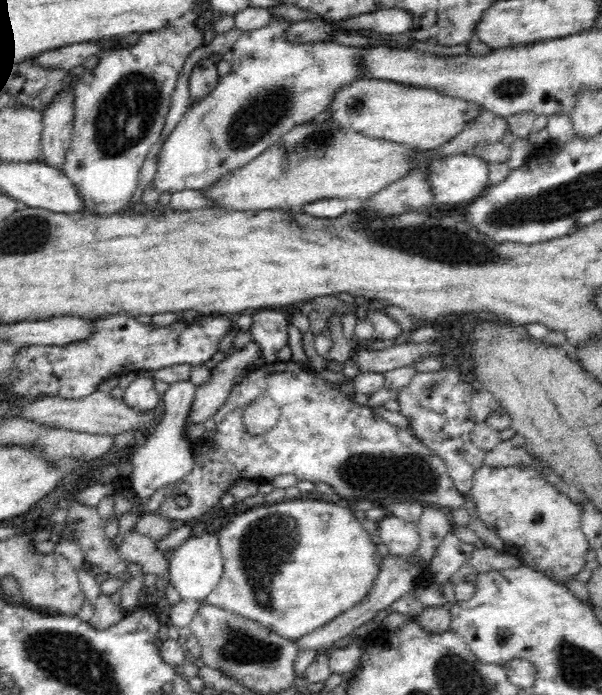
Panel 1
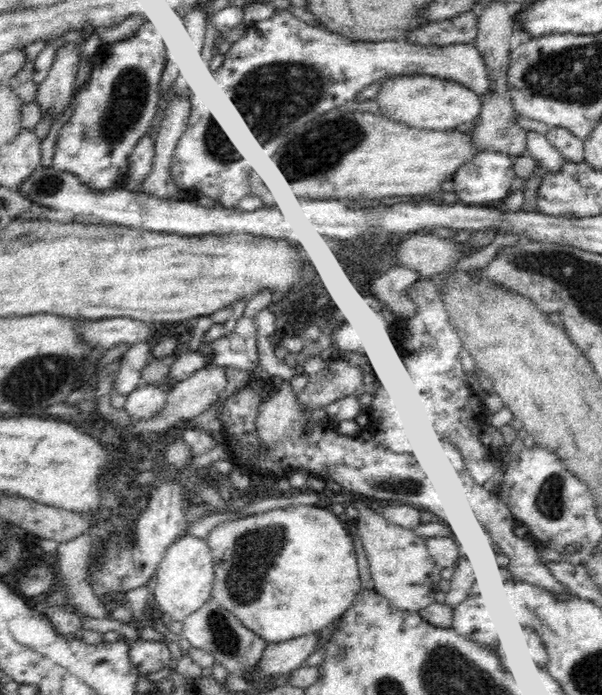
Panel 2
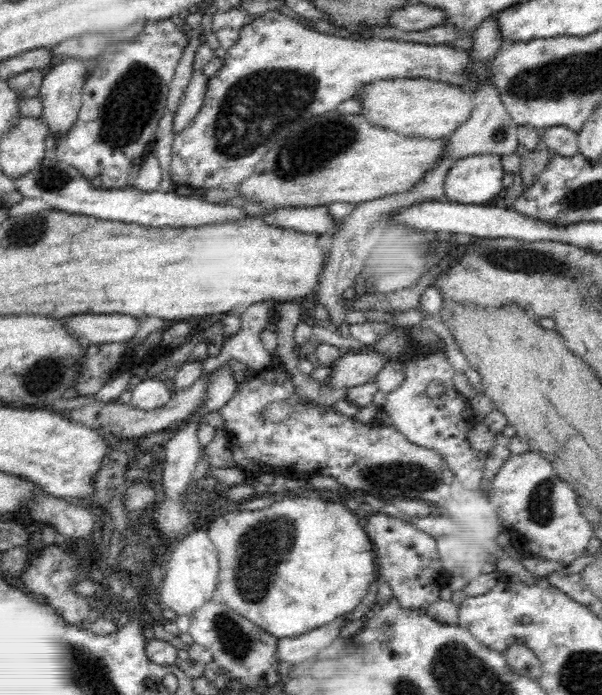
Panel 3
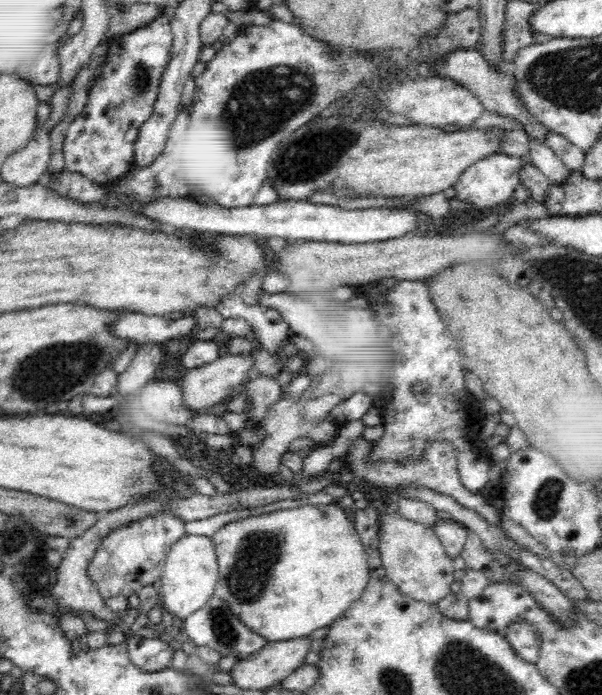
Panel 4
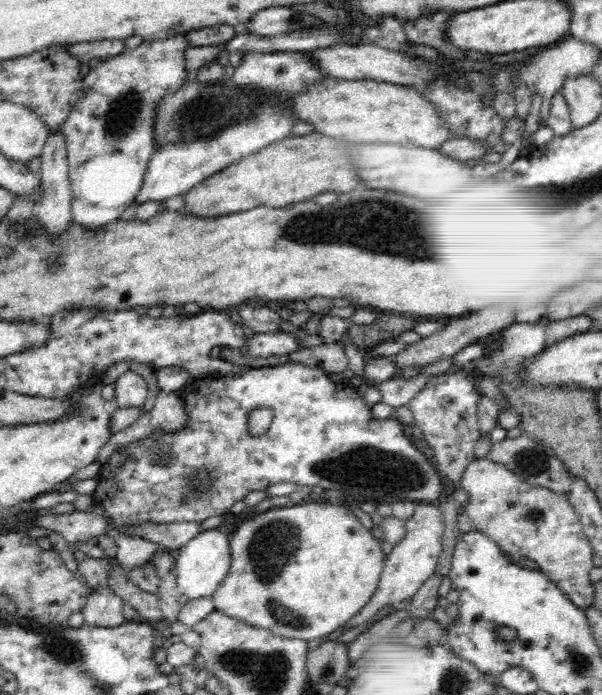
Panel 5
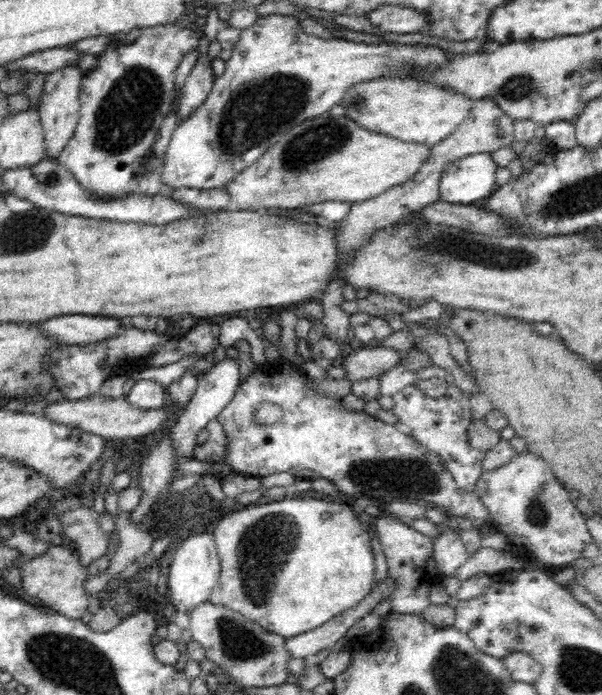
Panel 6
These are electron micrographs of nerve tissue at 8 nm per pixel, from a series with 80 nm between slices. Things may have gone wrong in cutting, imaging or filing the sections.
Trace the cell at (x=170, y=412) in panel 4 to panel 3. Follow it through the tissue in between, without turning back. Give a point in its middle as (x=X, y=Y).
(x=151, y=394)

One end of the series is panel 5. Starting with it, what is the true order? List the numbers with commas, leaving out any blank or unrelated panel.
5, 1, 6, 3, 2, 4

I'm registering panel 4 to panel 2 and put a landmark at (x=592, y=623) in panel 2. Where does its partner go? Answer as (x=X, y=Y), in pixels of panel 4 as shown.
(x=583, y=628)

